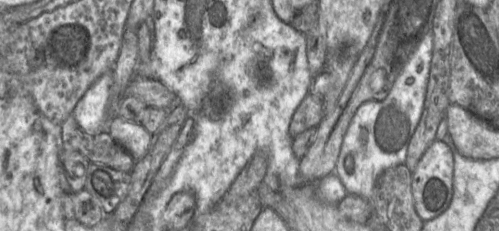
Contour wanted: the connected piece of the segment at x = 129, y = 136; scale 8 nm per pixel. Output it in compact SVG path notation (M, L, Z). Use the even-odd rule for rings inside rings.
M113 117L107 133L119 143L135 161L142 159L152 146L154 136L141 124L124 118Z

